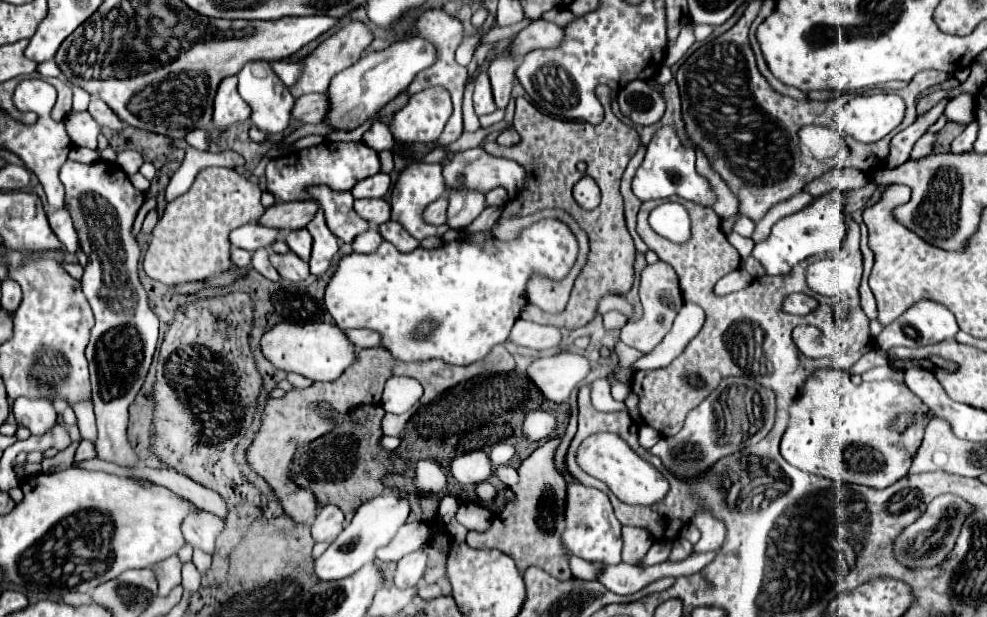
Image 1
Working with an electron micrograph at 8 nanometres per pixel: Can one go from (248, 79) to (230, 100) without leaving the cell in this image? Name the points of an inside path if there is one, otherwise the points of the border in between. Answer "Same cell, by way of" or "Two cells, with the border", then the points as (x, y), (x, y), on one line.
Two cells, with the border (237, 75), (239, 94), (243, 97), (243, 100), (245, 100), (245, 102), (249, 104), (252, 110), (250, 119)

